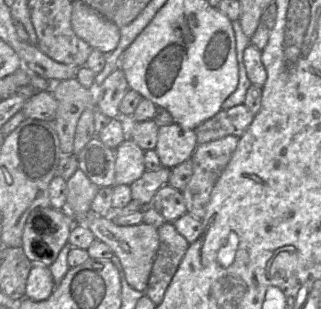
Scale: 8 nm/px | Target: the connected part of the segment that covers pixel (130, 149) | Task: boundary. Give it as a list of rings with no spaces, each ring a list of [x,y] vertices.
[[[127,137],[115,149],[115,184],[131,185],[146,171],[144,150]]]

